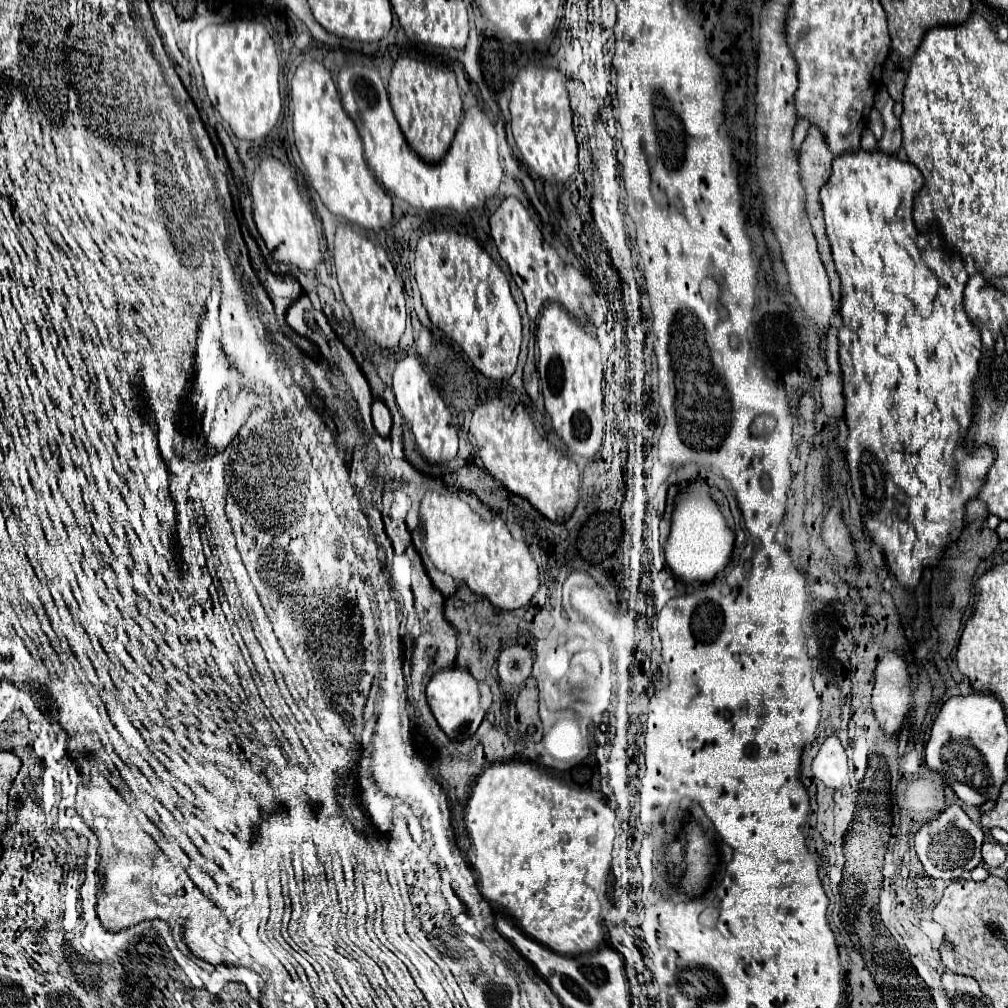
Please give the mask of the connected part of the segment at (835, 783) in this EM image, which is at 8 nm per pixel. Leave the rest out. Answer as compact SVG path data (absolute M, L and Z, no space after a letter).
M829 735L813 759L813 775L831 789L839 789L849 783L847 753L837 735Z

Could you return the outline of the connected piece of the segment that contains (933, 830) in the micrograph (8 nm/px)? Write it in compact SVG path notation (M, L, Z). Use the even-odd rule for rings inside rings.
M955 805L947 807L937 819L925 823L915 833L915 851L917 851L917 857L923 863L927 875L931 875L931 877L957 881L957 879L961 879L963 875L967 875L969 871L973 871L981 863L983 831L967 815L961 815L959 809L961 807L955 807Z

